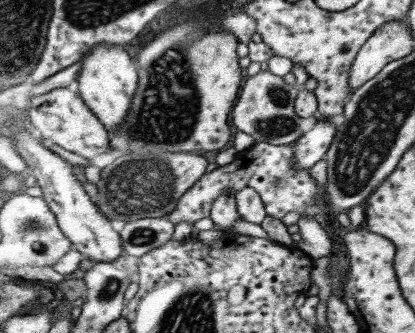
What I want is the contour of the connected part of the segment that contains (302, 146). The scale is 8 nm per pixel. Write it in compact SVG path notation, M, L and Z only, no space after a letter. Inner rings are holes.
M316 118L313 126L301 135L294 147L294 169L310 169L316 161L324 158L336 137L337 127L330 118Z

